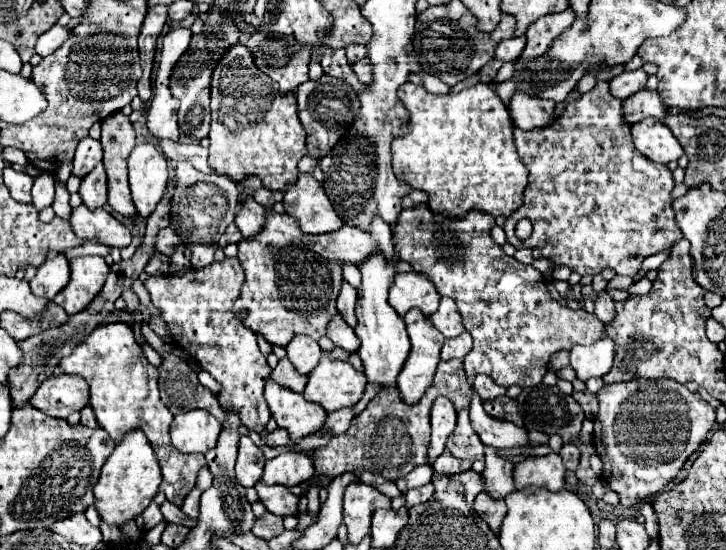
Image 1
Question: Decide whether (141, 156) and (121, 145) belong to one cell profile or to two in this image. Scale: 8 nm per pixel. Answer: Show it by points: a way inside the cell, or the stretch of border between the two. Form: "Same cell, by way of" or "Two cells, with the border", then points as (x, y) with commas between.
Two cells, with the border (137, 213), (129, 186), (127, 158), (139, 141)

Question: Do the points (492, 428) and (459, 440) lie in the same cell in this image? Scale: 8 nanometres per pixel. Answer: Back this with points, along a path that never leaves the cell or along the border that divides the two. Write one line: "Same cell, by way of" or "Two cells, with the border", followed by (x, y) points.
Two cells, with the border (469, 409), (469, 420), (472, 427), (485, 445)

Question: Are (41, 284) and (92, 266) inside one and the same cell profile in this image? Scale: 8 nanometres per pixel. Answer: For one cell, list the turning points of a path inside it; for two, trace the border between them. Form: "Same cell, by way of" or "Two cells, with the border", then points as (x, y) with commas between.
Two cells, with the border (52, 300), (62, 289), (64, 289), (64, 287), (66, 287), (68, 281), (70, 280), (71, 273), (69, 261)

